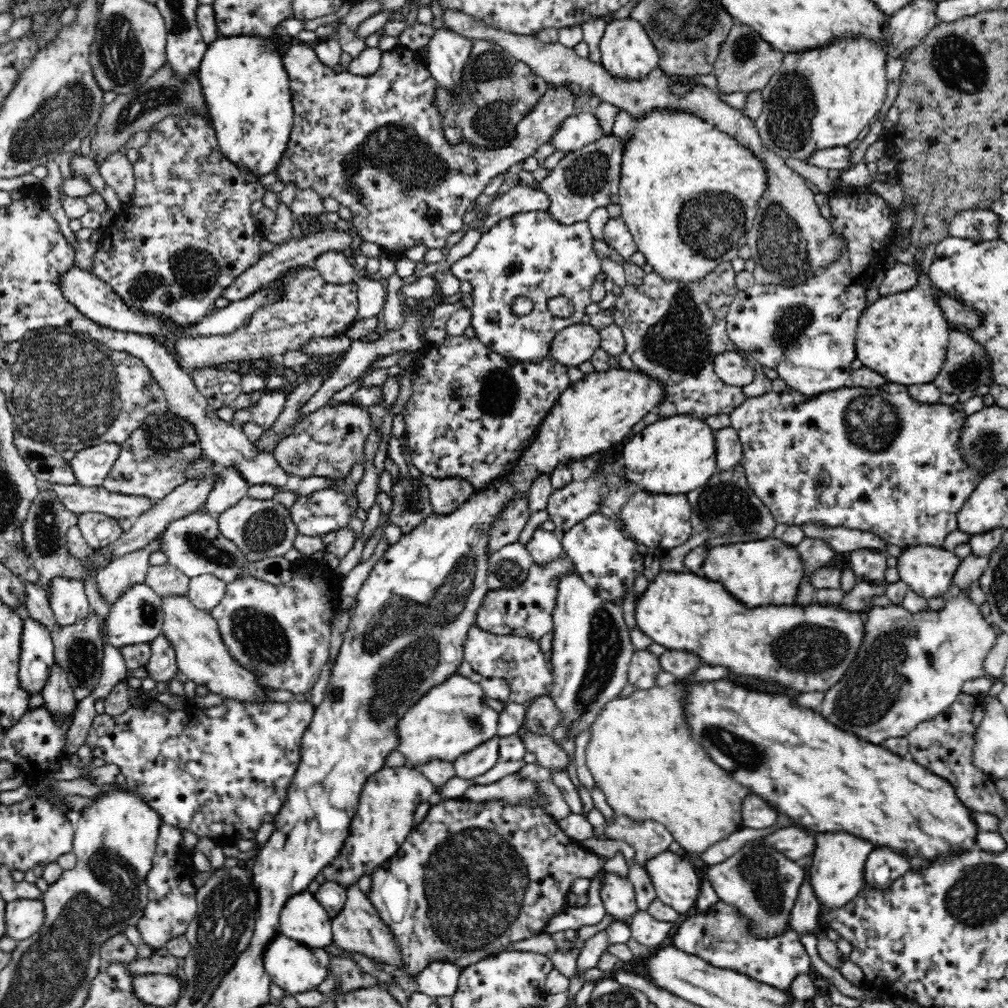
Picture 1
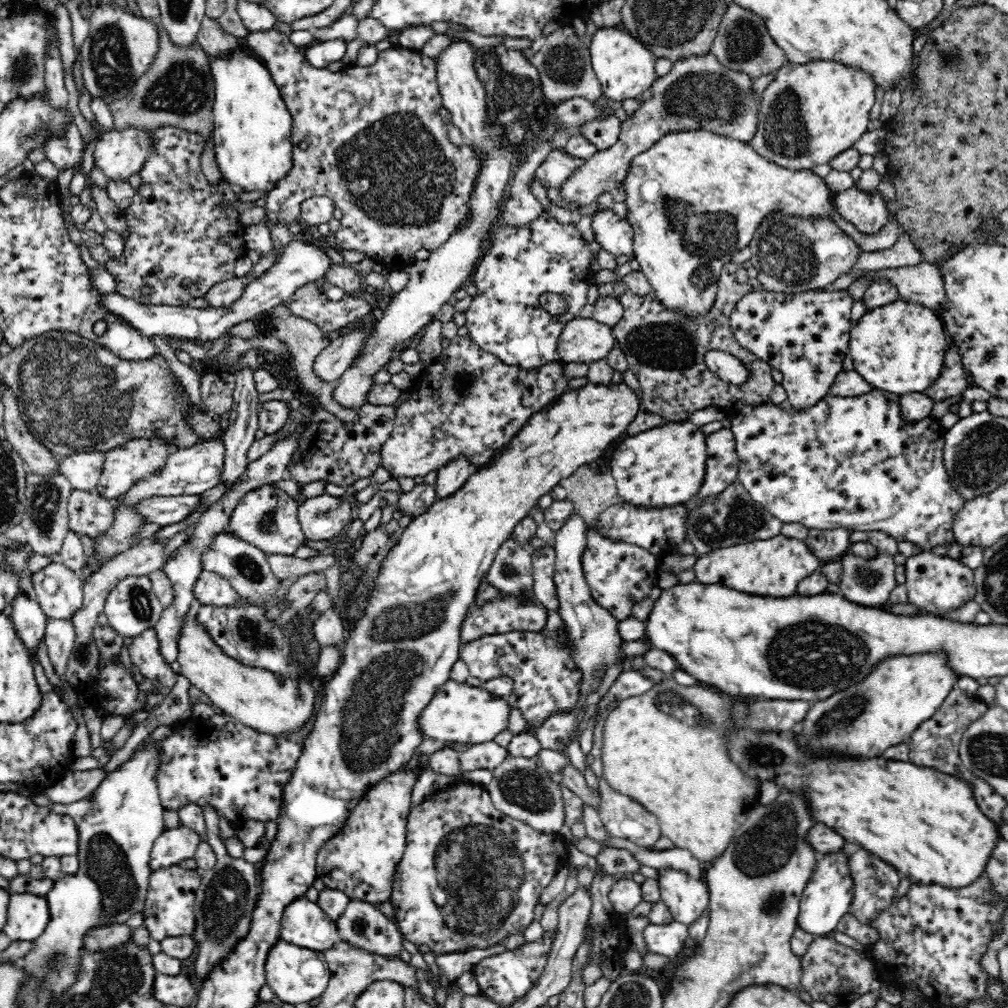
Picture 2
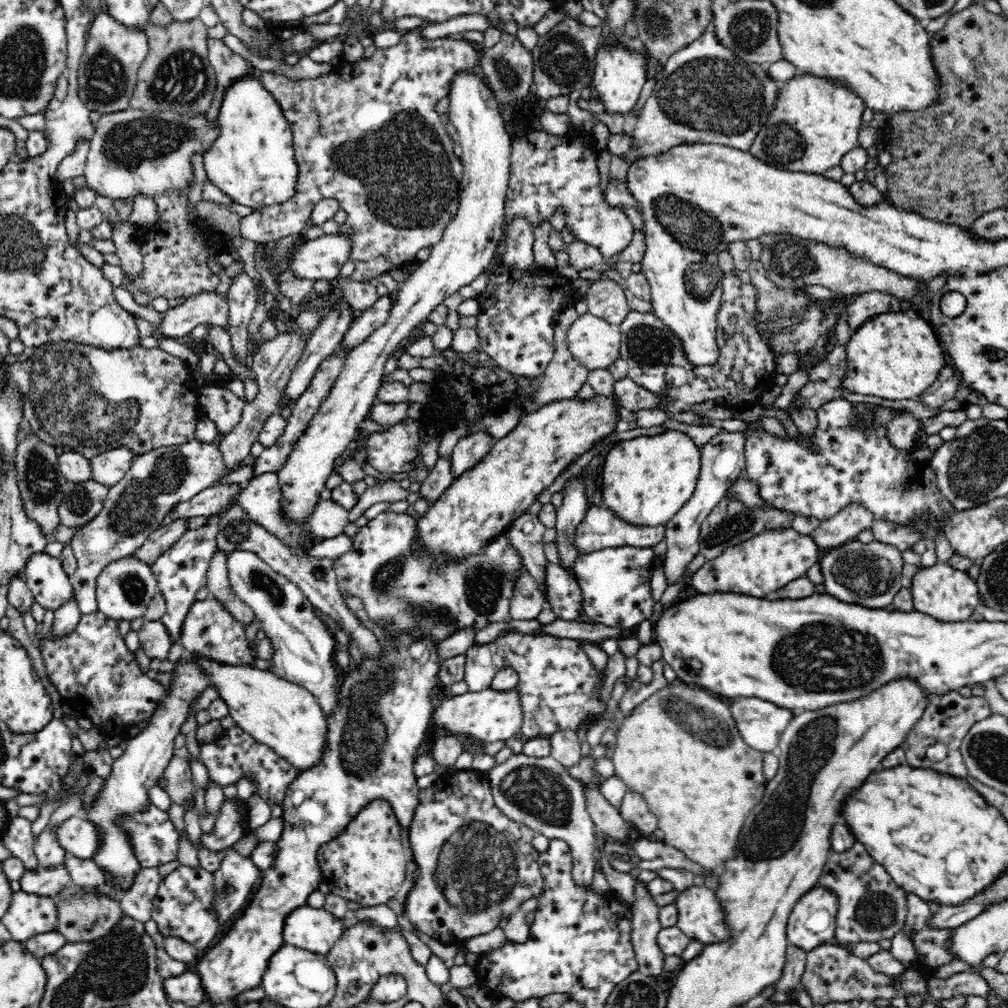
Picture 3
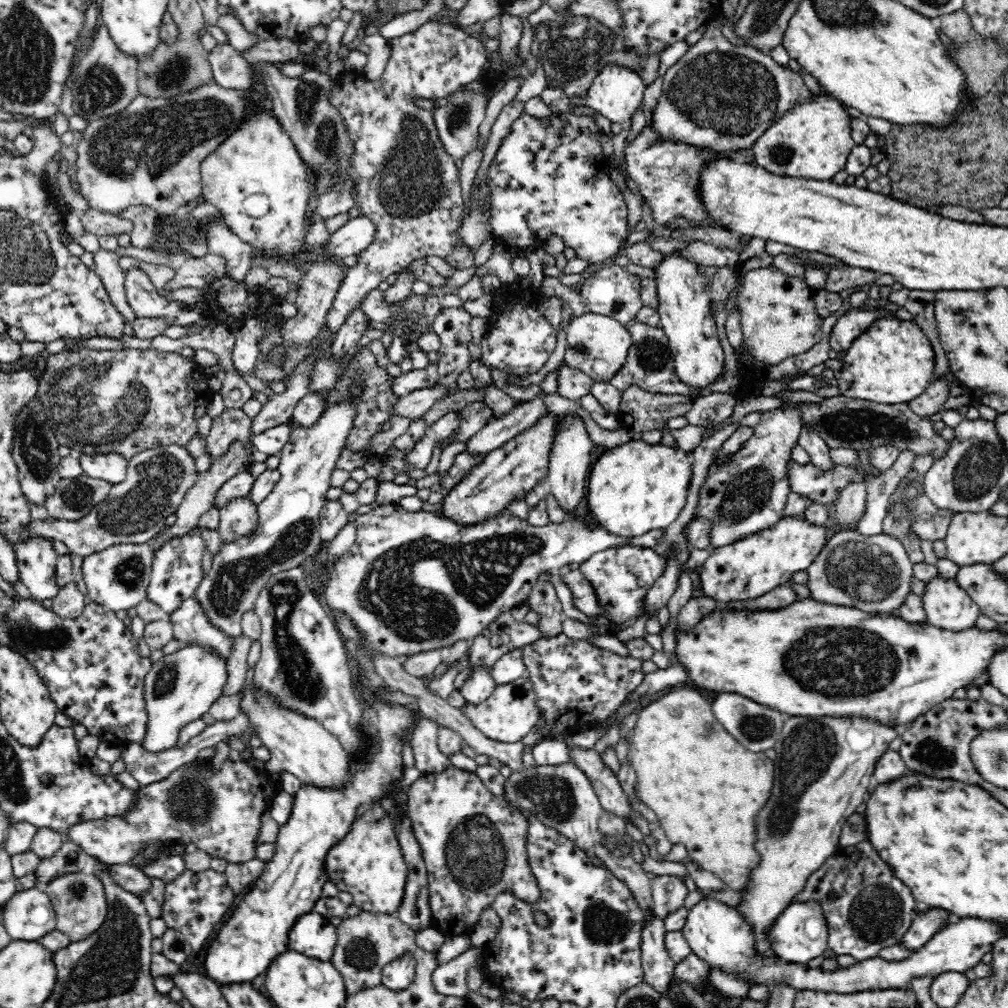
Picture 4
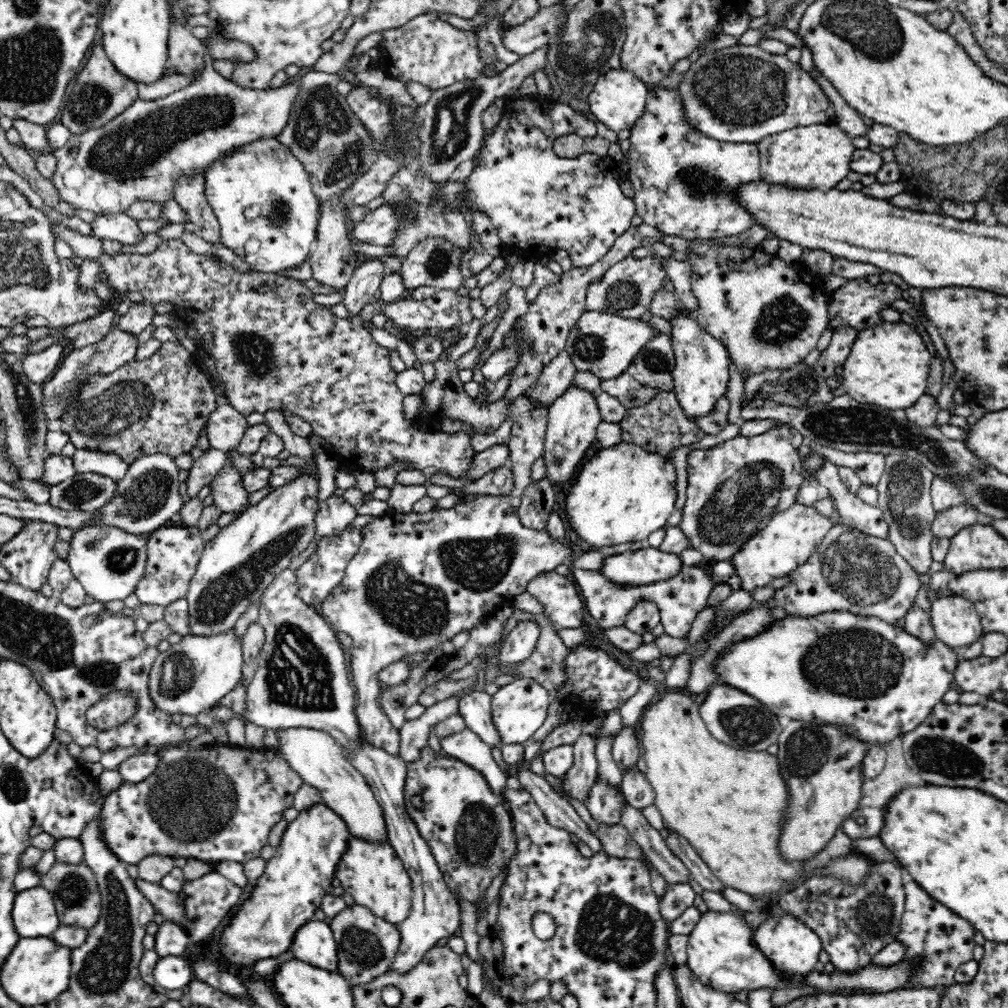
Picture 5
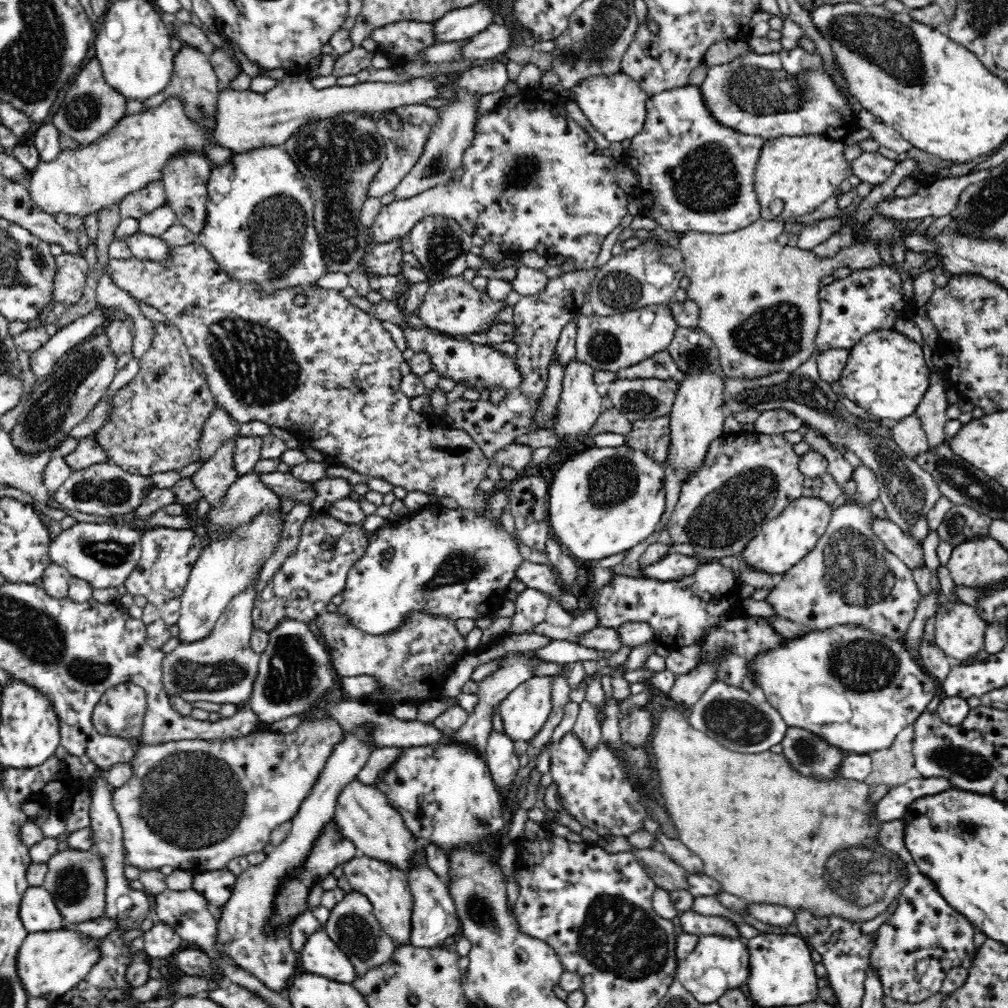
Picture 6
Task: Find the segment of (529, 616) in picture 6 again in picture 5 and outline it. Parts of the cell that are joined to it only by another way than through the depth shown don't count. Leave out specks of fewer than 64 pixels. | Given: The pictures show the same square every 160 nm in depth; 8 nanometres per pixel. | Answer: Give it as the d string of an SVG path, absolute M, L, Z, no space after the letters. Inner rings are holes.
M536 615L533 619L518 621L507 635L500 651L498 664L525 661L531 654L540 636L541 626Z

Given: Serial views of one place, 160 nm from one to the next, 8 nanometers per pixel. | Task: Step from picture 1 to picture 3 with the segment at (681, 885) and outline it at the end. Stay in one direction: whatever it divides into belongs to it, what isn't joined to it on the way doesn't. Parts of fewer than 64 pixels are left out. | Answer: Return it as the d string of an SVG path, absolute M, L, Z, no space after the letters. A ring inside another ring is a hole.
M693 885L684 891L680 891L675 905L678 907L677 927L688 939L700 942L703 946L714 946L714 944L730 942L732 932L726 922L726 913L716 892L706 888L704 885Z

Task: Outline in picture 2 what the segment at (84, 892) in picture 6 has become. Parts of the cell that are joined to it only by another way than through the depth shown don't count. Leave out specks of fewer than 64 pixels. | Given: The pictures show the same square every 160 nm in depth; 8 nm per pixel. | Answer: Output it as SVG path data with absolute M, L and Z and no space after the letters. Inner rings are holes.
M112 922L94 926L88 930L83 939L84 949L90 951L108 951L116 946L124 945L133 934L133 930L124 922Z

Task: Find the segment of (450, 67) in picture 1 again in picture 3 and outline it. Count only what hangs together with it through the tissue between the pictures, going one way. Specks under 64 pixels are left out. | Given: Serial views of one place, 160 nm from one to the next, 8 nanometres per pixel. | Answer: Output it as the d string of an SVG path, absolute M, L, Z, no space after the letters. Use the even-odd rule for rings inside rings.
M462 71L453 78L450 89L450 112L449 119L452 125L458 130L460 146L462 146L461 163L462 172L462 192L459 197L459 207L450 224L446 226L443 237L432 248L432 254L426 262L416 263L411 275L406 276L403 285L400 285L400 292L394 298L390 316L384 326L375 330L364 342L352 346L345 358L342 370L332 385L328 396L316 410L316 414L309 420L306 430L302 430L302 436L296 438L296 442L290 448L290 455L286 458L286 463L277 473L282 494L280 514L281 520L292 526L297 524L301 528L301 540L296 546L288 546L296 554L304 553L310 546L310 517L318 504L322 502L321 493L326 489L328 477L336 472L338 458L345 454L348 445L355 439L358 425L365 420L369 408L374 405L374 397L380 388L380 378L384 376L384 362L388 360L388 354L400 352L399 345L410 336L410 332L427 322L428 314L442 304L450 294L458 292L458 288L470 284L480 273L493 267L496 245L503 240L505 222L505 202L508 190L508 178L510 176L510 134L506 132L506 125L498 110L498 100L491 89L480 80L474 72Z

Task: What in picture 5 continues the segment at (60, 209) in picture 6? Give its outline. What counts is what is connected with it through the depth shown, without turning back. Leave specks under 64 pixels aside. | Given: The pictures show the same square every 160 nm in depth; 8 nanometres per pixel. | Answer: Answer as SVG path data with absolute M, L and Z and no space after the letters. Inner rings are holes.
M212 64L205 67L200 78L188 86L156 100L136 99L123 114L103 128L70 135L65 145L52 152L56 165L49 180L58 198L76 210L99 215L124 213L134 200L153 200L162 205L172 199L176 178L205 172L207 166L228 152L257 140L276 139L288 126L290 112L301 91L300 78L276 89L251 89L219 75Z

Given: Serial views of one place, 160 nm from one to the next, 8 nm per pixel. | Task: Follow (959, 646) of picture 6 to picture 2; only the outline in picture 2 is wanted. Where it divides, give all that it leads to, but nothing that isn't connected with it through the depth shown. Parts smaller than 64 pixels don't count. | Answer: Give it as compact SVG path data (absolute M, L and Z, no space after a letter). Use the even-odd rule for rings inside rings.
M922 551L920 554L908 557L905 562L906 589L909 603L936 616L951 613L961 606L975 600L977 585L974 582L974 571L962 564L958 559L948 555L938 556L932 551Z

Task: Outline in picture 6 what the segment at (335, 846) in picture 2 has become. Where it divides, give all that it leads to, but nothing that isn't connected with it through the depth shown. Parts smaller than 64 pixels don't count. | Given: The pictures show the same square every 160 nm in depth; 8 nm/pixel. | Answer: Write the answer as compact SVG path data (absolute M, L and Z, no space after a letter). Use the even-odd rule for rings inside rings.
M357 854L343 864L343 873L353 890L364 894L373 905L373 911L384 932L399 946L412 946L411 918L413 896L407 874L386 862Z

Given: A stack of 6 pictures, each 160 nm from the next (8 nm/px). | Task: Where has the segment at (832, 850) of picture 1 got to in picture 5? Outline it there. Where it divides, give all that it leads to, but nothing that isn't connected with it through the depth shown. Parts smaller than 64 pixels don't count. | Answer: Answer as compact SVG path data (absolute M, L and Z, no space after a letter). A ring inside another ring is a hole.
M784 912L773 913L753 931L753 945L779 972L779 978L785 982L783 988L806 986L806 978L810 978L810 974L814 972L819 954L823 950L820 938L812 929L806 927L796 917Z

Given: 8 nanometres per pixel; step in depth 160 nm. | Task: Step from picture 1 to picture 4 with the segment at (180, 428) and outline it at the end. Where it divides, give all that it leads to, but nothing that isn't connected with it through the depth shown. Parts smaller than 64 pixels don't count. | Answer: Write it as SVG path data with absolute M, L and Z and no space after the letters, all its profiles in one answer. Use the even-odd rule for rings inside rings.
M76 454L85 476L116 485L125 480L127 460L120 454Z

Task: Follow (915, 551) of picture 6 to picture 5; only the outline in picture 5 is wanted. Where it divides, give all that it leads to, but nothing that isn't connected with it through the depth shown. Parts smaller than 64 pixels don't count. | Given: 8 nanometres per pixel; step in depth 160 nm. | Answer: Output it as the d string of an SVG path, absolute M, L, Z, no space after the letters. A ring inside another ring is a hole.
M826 459L820 472L816 472L818 483L830 491L830 498L837 508L837 520L857 529L869 537L890 539L890 526L885 522L880 506L868 505L843 485L837 466Z

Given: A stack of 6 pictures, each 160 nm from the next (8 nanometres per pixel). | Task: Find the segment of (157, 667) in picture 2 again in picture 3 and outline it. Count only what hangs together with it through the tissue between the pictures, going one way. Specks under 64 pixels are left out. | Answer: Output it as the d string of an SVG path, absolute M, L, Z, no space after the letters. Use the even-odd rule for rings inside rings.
M162 620L144 622L138 631L139 644L141 644L148 658L166 659L170 646L174 643L172 635Z

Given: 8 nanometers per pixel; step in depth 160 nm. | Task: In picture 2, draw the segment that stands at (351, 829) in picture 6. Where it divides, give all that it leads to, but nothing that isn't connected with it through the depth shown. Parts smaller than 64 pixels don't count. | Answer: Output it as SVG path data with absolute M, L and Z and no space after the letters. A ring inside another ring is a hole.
M194 598L185 618L177 656L181 673L231 720L275 738L290 738L298 731L302 731L308 738L315 721L314 700L318 694L311 681L308 682L303 677L278 675L262 668L244 666L224 654L222 647L216 645L196 621L196 614L201 606L202 603Z

